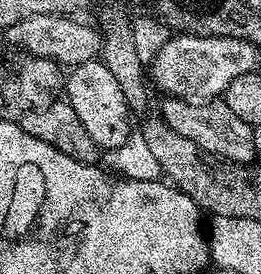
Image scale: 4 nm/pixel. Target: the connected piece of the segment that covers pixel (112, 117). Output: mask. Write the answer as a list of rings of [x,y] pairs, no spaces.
[[[92,59],[72,68],[64,80],[63,95],[71,109],[75,109],[79,121],[83,121],[87,133],[95,140],[95,145],[101,147],[102,152],[113,150],[127,141],[131,132],[129,126],[131,112],[127,101],[124,100],[119,82],[115,81],[114,74],[102,61]]]

